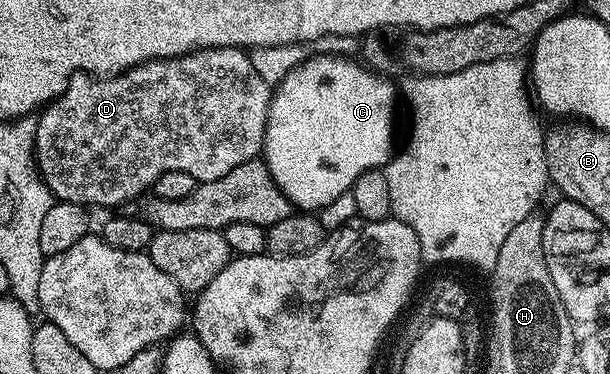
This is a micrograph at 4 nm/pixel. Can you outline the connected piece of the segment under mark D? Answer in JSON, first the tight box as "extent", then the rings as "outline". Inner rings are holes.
{"extent":[35,47,273,191],"outline":[[[208,47],[206,49],[200,49],[197,51],[191,51],[187,55],[179,55],[176,59],[154,59],[148,63],[142,63],[136,67],[131,67],[129,70],[124,71],[121,75],[112,75],[110,77],[104,78],[100,81],[98,78],[84,75],[82,73],[78,75],[71,76],[71,80],[67,82],[67,88],[60,93],[56,99],[51,100],[46,107],[42,108],[41,114],[38,116],[36,125],[35,125],[35,165],[39,172],[40,179],[43,180],[43,183],[47,186],[48,189],[52,191],[53,188],[57,187],[57,177],[65,177],[65,175],[79,175],[75,173],[77,169],[85,169],[87,171],[87,165],[89,167],[101,167],[101,165],[111,165],[113,169],[117,167],[119,171],[137,171],[137,173],[129,173],[129,175],[135,175],[135,177],[141,177],[141,181],[152,181],[156,182],[157,177],[161,177],[161,173],[168,171],[169,173],[189,173],[189,177],[195,179],[196,184],[208,183],[209,181],[217,181],[217,177],[225,177],[225,173],[229,173],[232,169],[237,169],[237,165],[245,165],[245,161],[256,158],[262,152],[263,149],[263,134],[265,133],[265,125],[267,124],[267,110],[271,104],[271,96],[273,94],[272,88],[263,80],[261,73],[257,73],[253,69],[251,64],[250,54],[246,50],[237,48],[237,47]]]}

